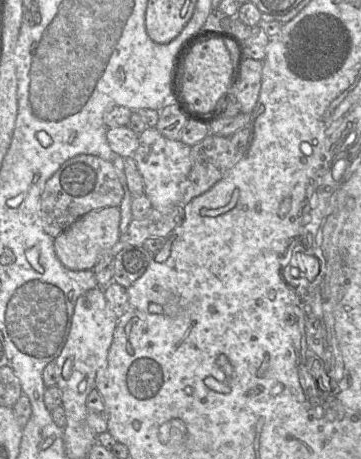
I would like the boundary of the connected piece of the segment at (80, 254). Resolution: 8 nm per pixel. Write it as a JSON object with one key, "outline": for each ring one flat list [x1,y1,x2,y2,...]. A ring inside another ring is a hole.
{"outline":[[104,207,90,211,76,220,54,238,54,250,58,260,73,271,92,270,104,254,120,245,120,211,118,207]]}

